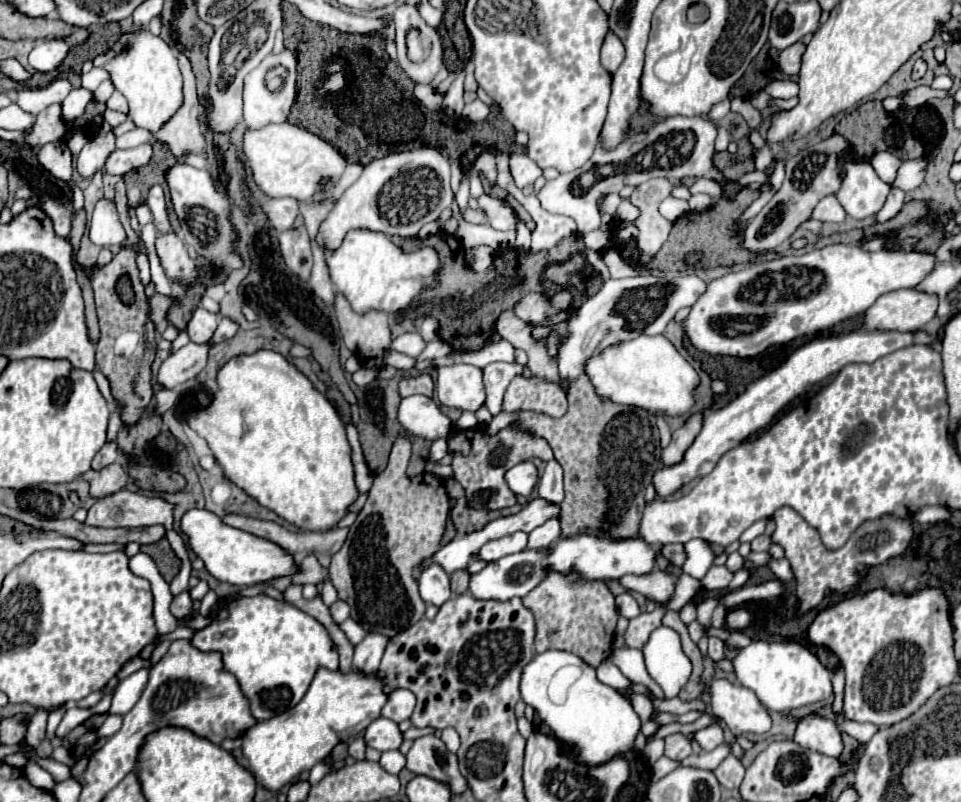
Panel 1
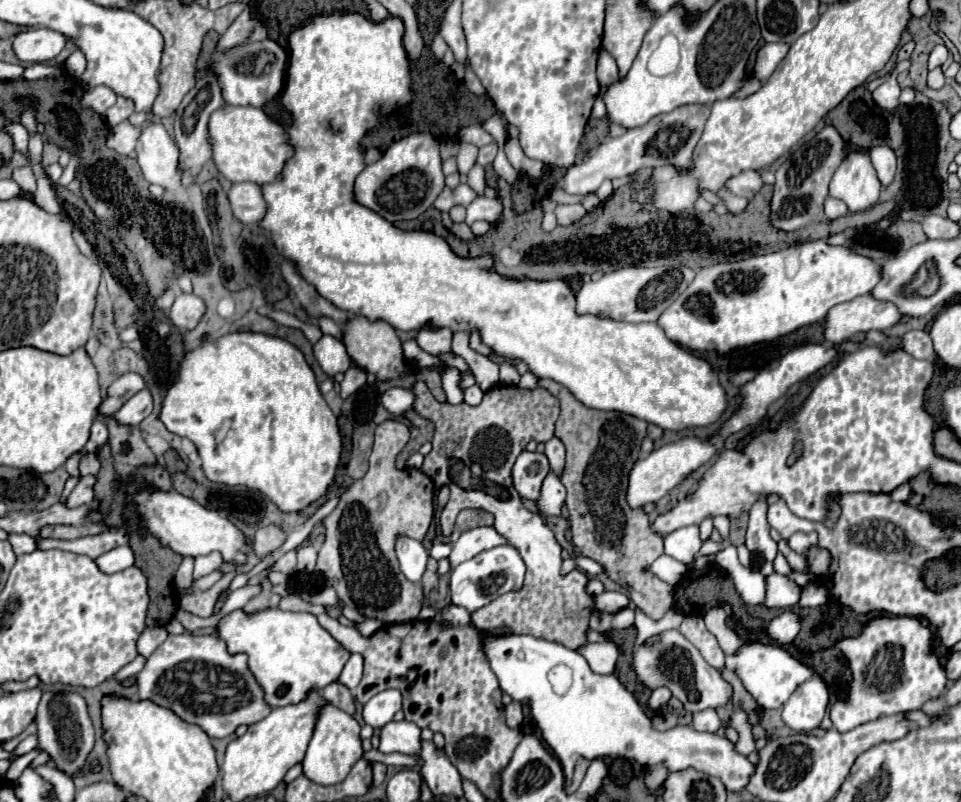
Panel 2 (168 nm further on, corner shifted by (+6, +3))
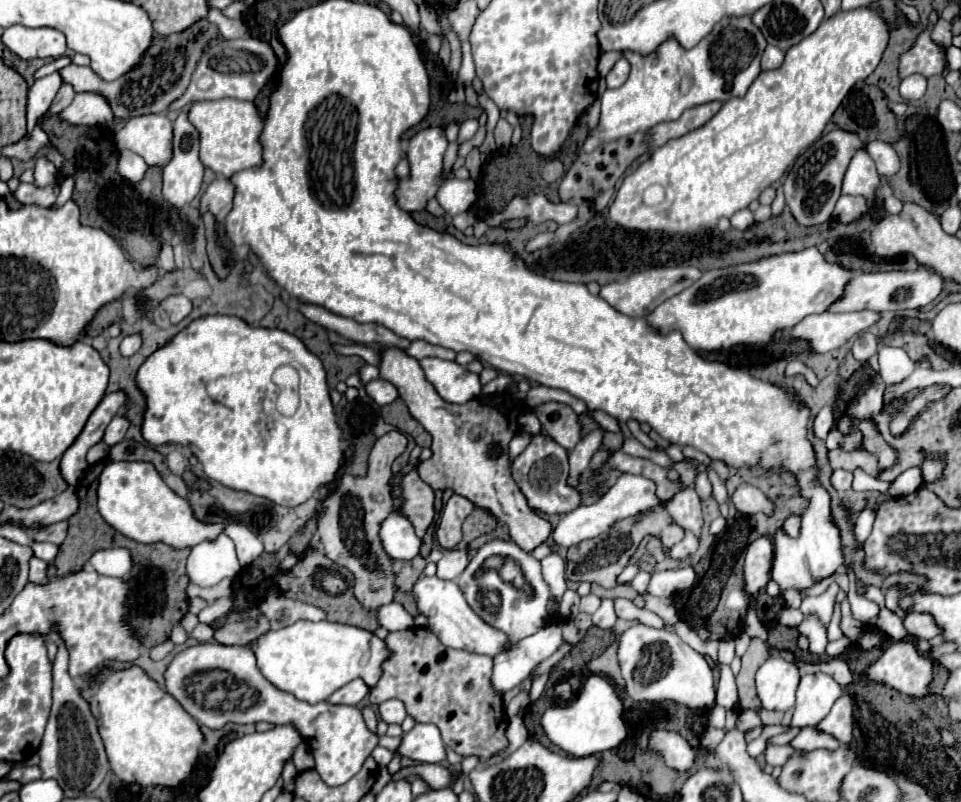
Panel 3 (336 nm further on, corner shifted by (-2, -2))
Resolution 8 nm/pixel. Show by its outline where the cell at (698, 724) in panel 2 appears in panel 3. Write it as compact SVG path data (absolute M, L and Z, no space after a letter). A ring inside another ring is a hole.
M746 710L743 712L743 718L739 718L736 726L739 730L746 732L757 726L762 726L759 716L753 710Z

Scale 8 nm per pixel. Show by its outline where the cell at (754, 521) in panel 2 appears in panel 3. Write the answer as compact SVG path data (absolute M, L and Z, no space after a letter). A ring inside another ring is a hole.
M824 406L824 408L818 412L818 416L814 418L814 422L812 422L812 432L814 432L816 438L826 440L826 436L828 436L828 432L830 432L832 426L834 426L832 406Z

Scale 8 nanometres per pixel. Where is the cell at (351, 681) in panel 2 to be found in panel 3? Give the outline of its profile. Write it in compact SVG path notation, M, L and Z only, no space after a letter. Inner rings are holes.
M356 678L356 680L348 682L346 686L342 686L340 690L336 690L336 692L328 698L328 702L332 702L332 704L352 704L352 706L356 706L356 704L360 704L360 702L364 700L364 696L368 694L368 690L370 690L370 688L364 684L364 680Z

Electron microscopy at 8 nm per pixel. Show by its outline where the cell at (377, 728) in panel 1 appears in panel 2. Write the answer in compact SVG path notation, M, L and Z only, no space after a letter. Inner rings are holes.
M390 721L382 727L382 735L380 735L380 745L378 751L380 753L406 753L406 755L414 755L418 757L420 753L420 745L422 745L422 737L420 737L420 727L412 721Z

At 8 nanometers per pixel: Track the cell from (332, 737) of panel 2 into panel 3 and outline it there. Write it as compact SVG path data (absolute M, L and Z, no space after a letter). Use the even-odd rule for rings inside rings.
M196 644L188 646L178 652L164 672L164 690L176 698L176 702L200 724L210 730L222 730L226 724L256 724L256 722L270 722L270 724L294 724L302 738L310 744L310 750L316 760L316 772L328 786L342 786L352 776L356 776L364 764L364 760L372 754L378 746L378 736L370 732L364 724L364 718L356 706L340 706L340 704L308 704L296 700L292 694L278 690L270 684L256 666L256 656L246 646L224 646L224 644Z

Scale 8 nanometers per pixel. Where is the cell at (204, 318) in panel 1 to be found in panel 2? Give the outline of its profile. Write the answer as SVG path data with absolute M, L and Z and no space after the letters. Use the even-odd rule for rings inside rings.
M180 293L174 301L174 305L170 307L170 321L180 329L194 329L200 321L200 317L204 315L206 311L206 305L200 297L192 295L192 293Z

